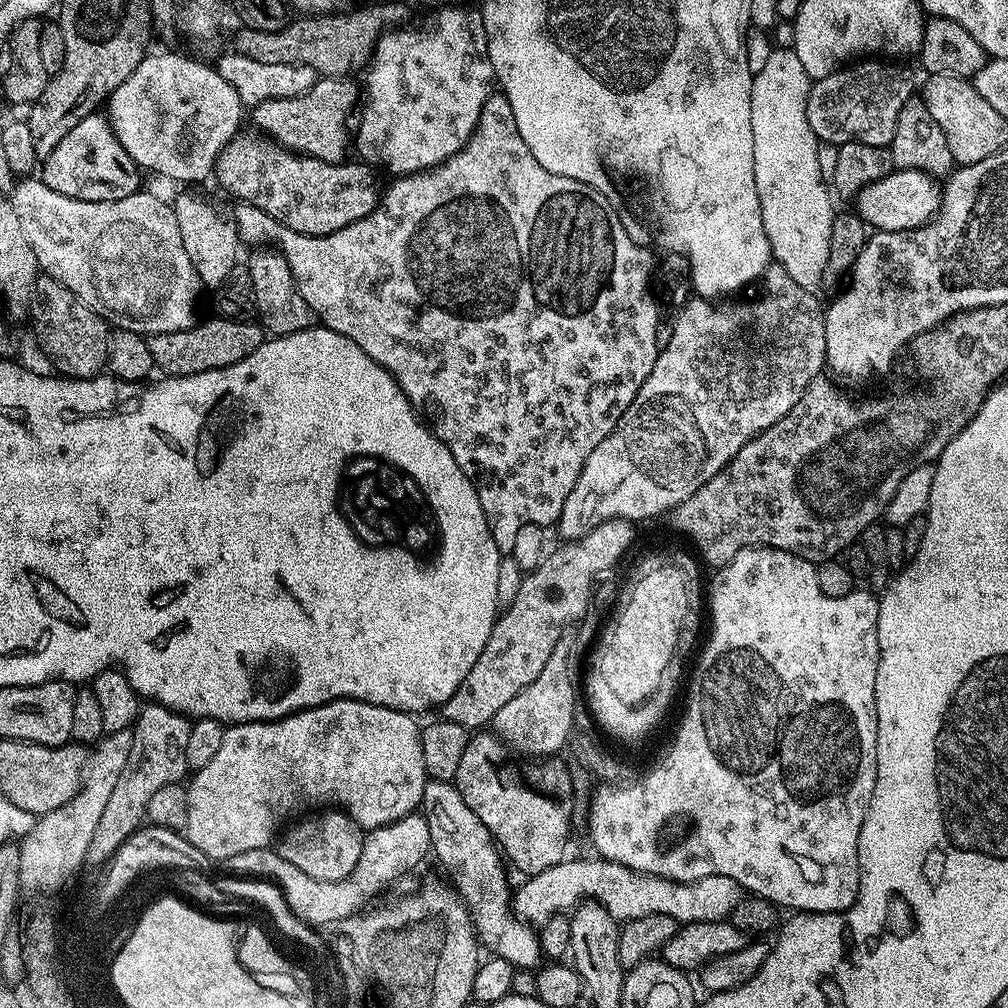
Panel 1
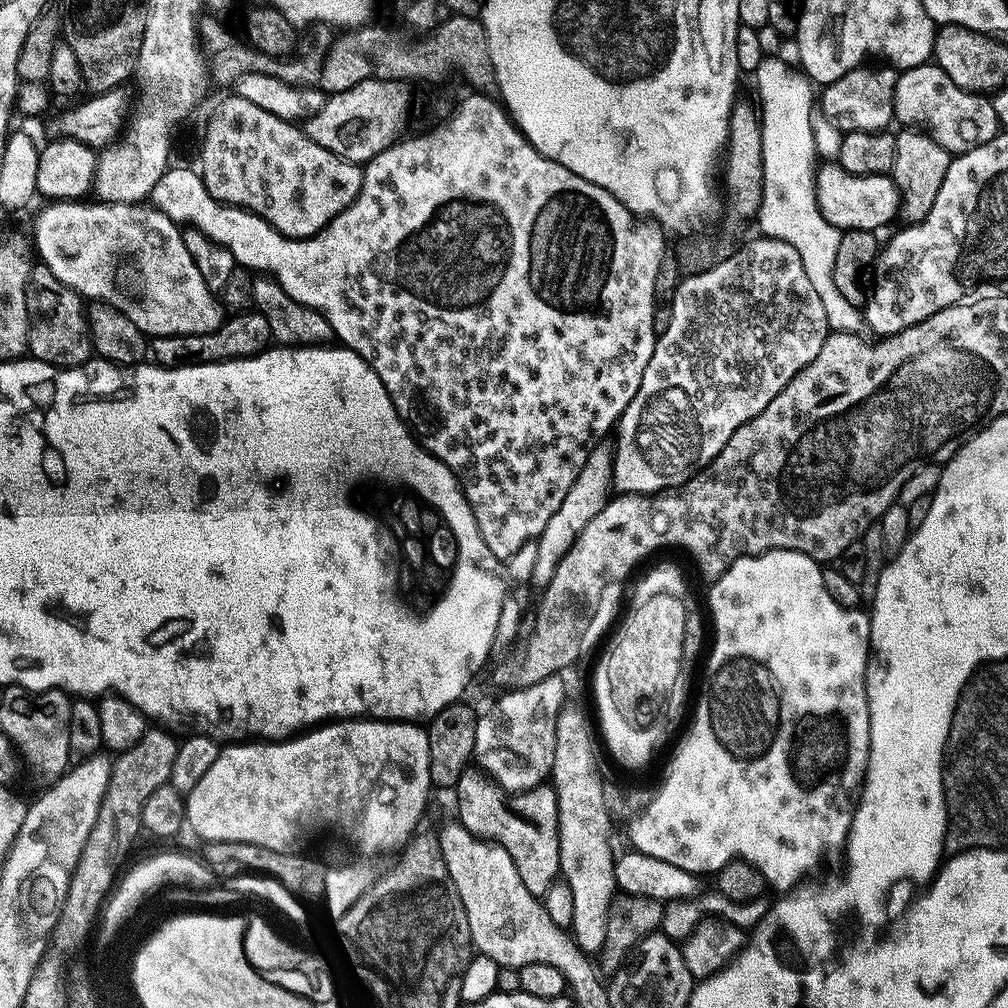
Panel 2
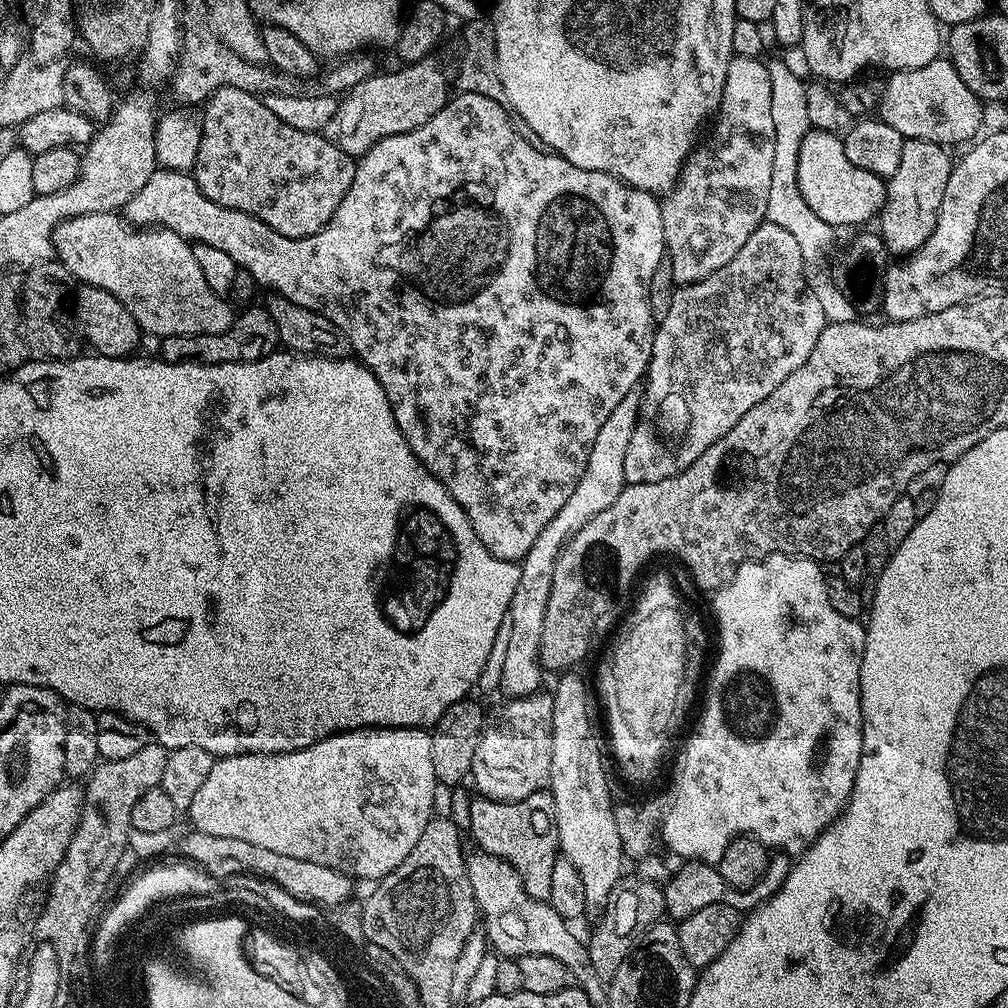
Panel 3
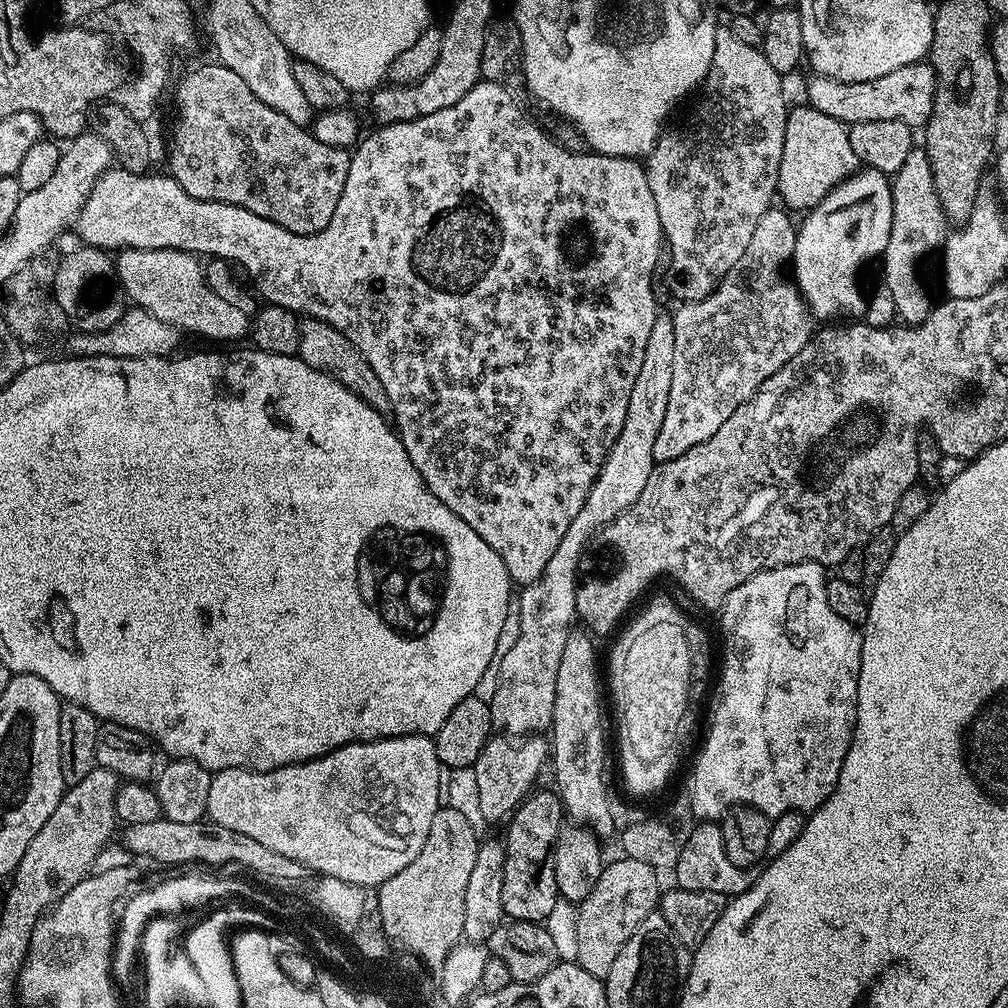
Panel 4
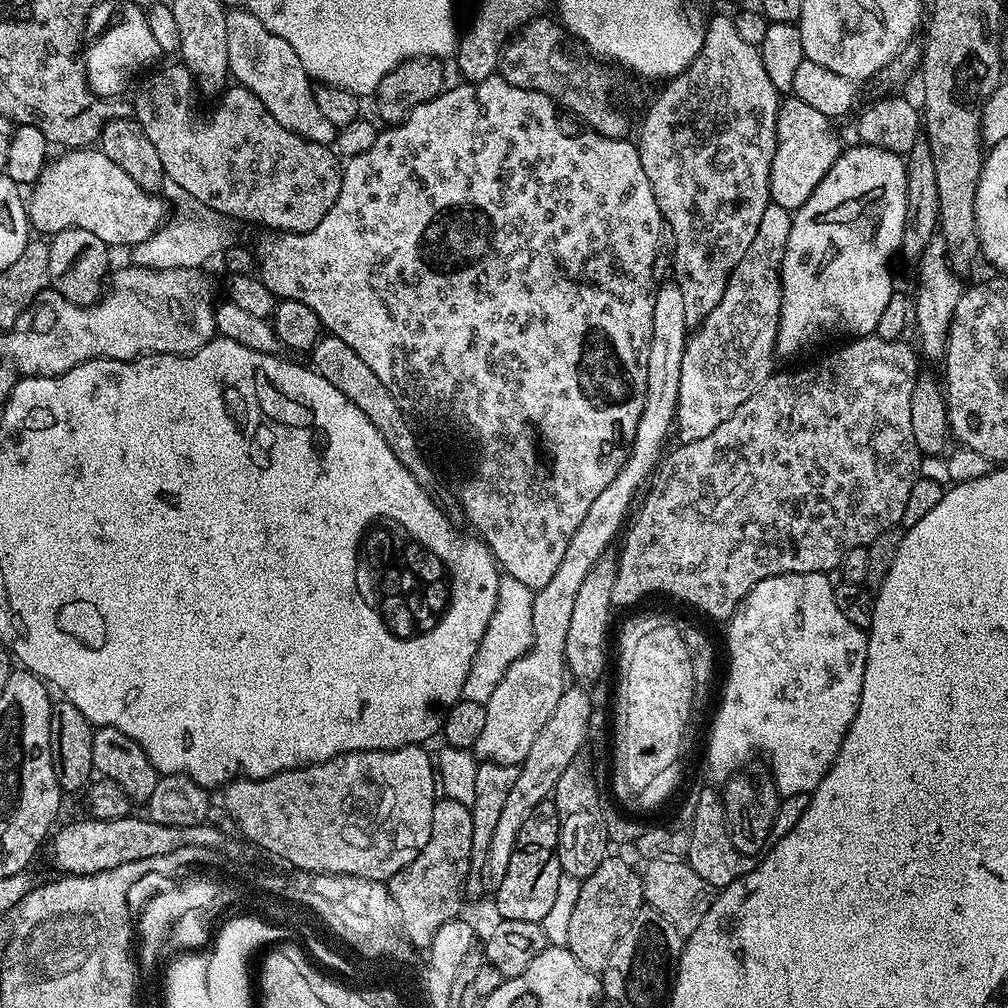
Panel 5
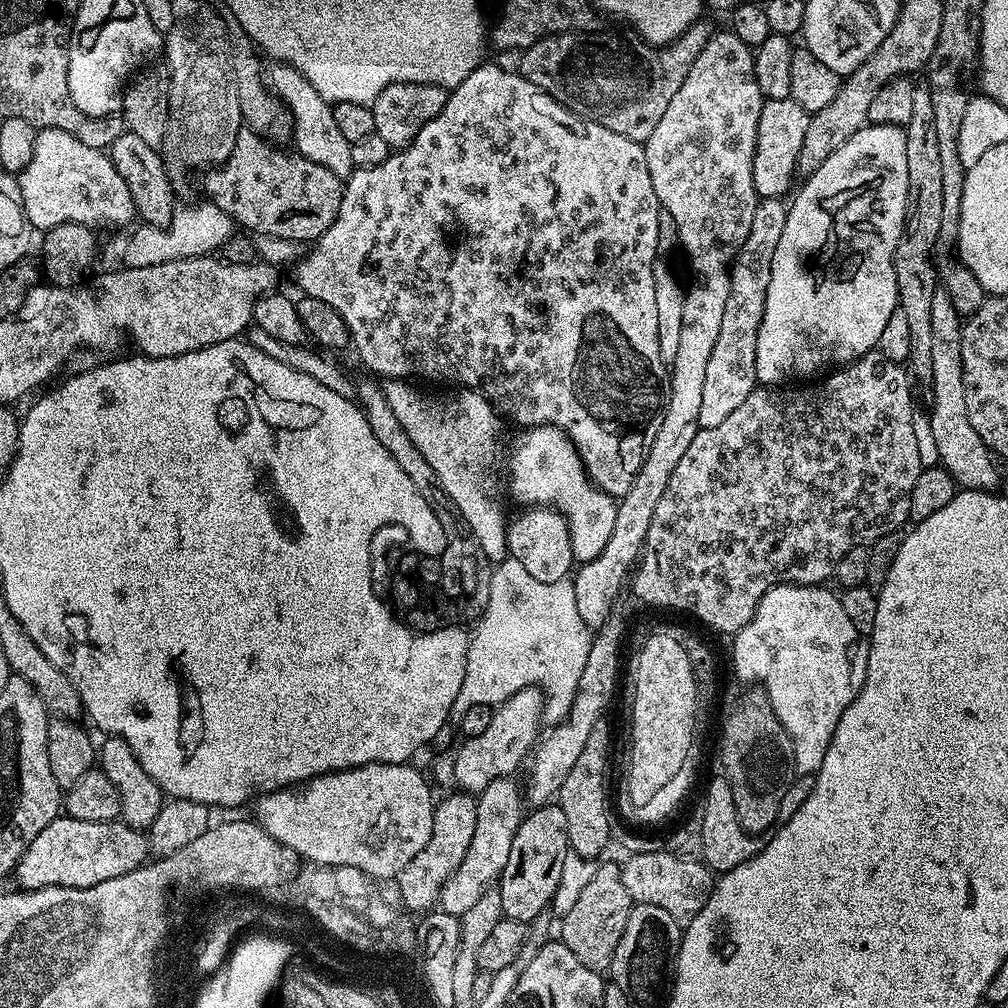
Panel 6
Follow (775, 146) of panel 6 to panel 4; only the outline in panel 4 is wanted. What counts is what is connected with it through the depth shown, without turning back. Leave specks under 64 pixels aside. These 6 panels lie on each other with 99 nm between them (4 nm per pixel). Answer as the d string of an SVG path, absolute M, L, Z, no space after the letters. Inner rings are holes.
M807 106L789 107L786 118L786 142L782 142L782 162L776 183L779 199L781 201L784 199L783 203L789 209L810 210L814 206L818 206L826 198L826 194L830 194L832 188L837 188L843 180L853 176L856 171L858 171L858 161L854 150L850 150L850 138L845 124L830 118L830 114L822 114L822 110L814 110Z

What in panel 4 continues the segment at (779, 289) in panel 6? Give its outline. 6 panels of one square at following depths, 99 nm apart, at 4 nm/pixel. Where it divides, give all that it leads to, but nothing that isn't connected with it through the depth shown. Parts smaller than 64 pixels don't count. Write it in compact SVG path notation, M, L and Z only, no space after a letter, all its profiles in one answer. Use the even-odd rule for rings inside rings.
M864 168L858 170L853 176L849 176L848 179L843 180L837 186L832 188L830 194L826 194L826 198L818 206L814 206L807 213L808 216L804 221L799 221L798 231L796 234L796 245L792 251L792 258L790 261L790 272L794 277L794 283L800 290L801 296L804 297L804 303L808 305L813 317L820 322L832 322L835 316L844 316L840 318L860 318L864 315L864 309L866 307L865 293L860 293L860 280L856 275L860 272L860 260L872 260L881 255L886 246L886 242L890 242L890 230L892 229L892 223L894 222L894 198L892 197L892 182L891 179L885 173L874 170L873 168Z

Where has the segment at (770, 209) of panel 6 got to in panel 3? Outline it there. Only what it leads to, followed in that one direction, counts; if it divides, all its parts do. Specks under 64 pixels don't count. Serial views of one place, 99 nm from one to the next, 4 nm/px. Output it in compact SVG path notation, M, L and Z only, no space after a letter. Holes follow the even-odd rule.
M765 222L761 224L758 230L754 230L754 234L750 234L750 238L746 238L746 246L742 246L742 250L738 250L738 254L734 254L734 258L730 262L726 262L726 266L722 266L722 270L718 270L712 276L708 276L705 280L700 280L696 284L686 284L675 289L671 309L668 311L666 319L655 329L652 337L652 360L648 364L646 373L646 385L648 384L648 389L643 389L640 419L636 421L636 429L630 438L630 447L626 450L626 474L624 478L627 483L641 484L642 482L662 482L662 478L670 478L674 474L678 474L682 470L689 468L698 458L702 458L702 454L706 454L706 450L710 450L710 446L714 446L714 442L718 442L734 427L738 422L738 418L742 418L742 414L746 414L746 410L754 410L754 406L758 406L758 402L762 402L762 398L774 394L776 387L786 378L790 378L790 374L794 374L794 370L798 370L798 366L802 366L802 362L806 362L806 358L810 358L810 350L814 350L814 342L818 342L818 334L822 334L826 321L822 314L822 302L818 302L816 288L813 287L813 285L808 285L808 276L804 273L804 267L806 267L806 261L795 238L793 238L787 230L782 230L782 226L774 226L773 224Z

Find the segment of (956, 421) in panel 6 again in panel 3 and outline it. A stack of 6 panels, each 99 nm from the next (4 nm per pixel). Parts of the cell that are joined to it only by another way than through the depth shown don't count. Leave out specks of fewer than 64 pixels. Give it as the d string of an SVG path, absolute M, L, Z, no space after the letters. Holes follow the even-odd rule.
M905 140L902 146L902 162L898 170L886 180L886 199L879 213L878 231L884 239L884 247L893 257L907 258L934 234L938 222L938 210L946 194L946 182L954 167L953 157L948 157L947 147L925 140Z

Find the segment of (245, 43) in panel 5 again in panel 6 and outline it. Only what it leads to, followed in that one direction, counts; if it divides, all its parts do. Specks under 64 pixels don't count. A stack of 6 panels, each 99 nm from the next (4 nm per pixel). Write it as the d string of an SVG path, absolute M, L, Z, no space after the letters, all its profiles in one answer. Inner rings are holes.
M279 62L269 63L264 72L264 83L268 85L268 91L280 97L280 101L287 106L292 115L292 130L294 133L294 148L301 156L310 158L310 162L318 162L326 166L335 176L347 178L352 175L352 143L334 126L334 114L332 104L306 82L303 74L293 68L291 64L281 64Z

